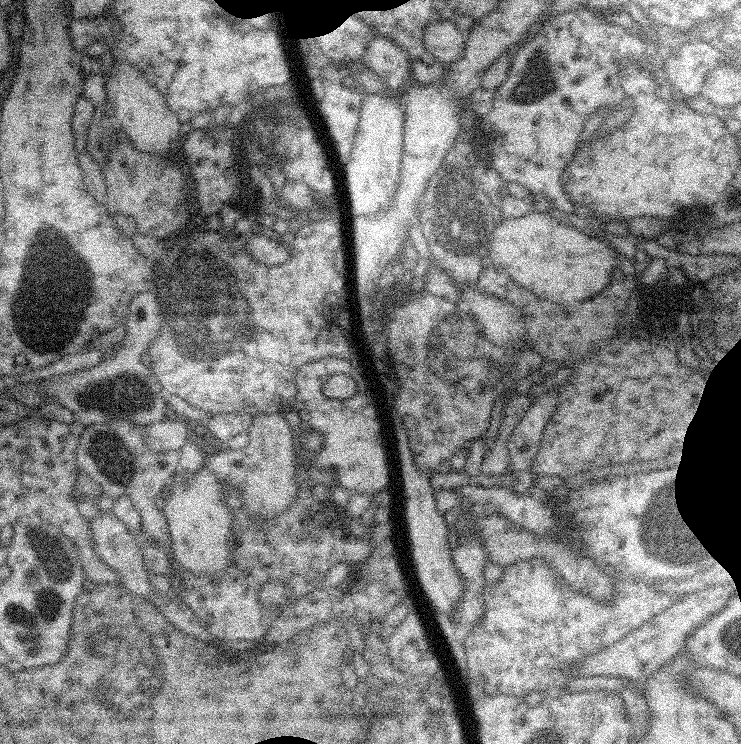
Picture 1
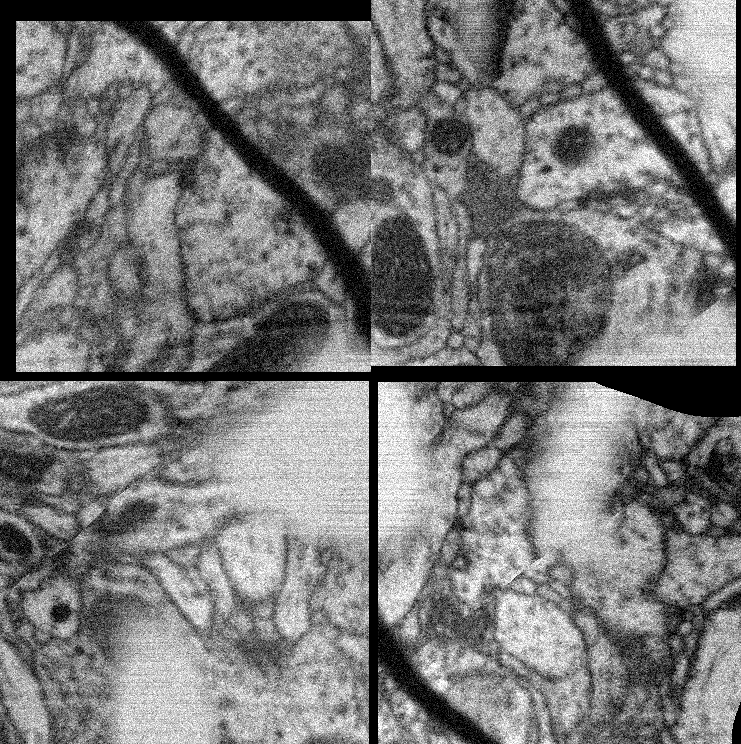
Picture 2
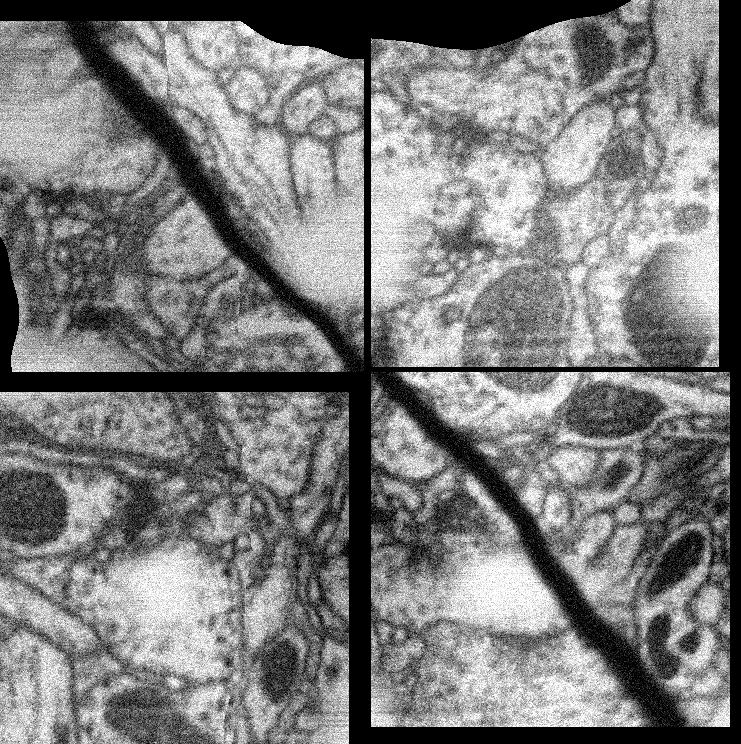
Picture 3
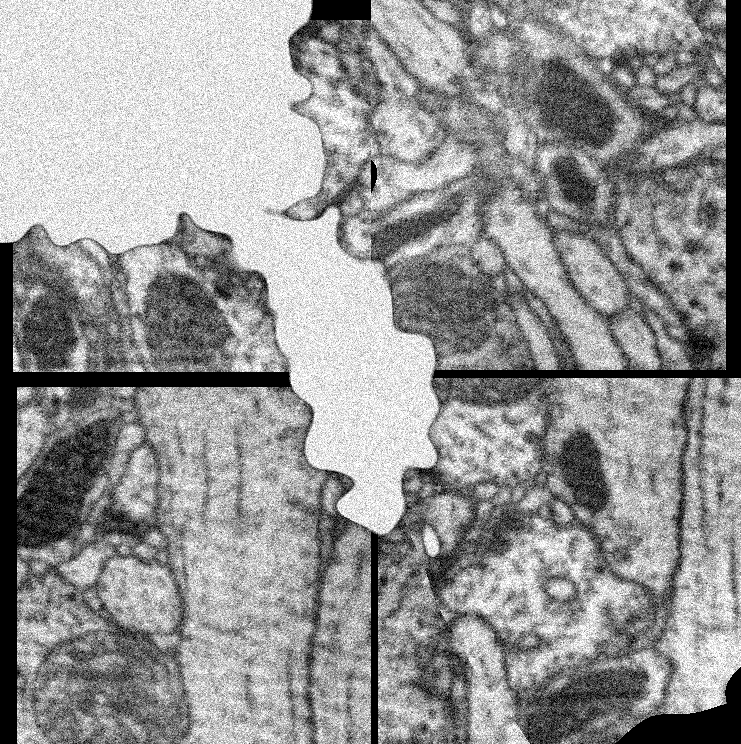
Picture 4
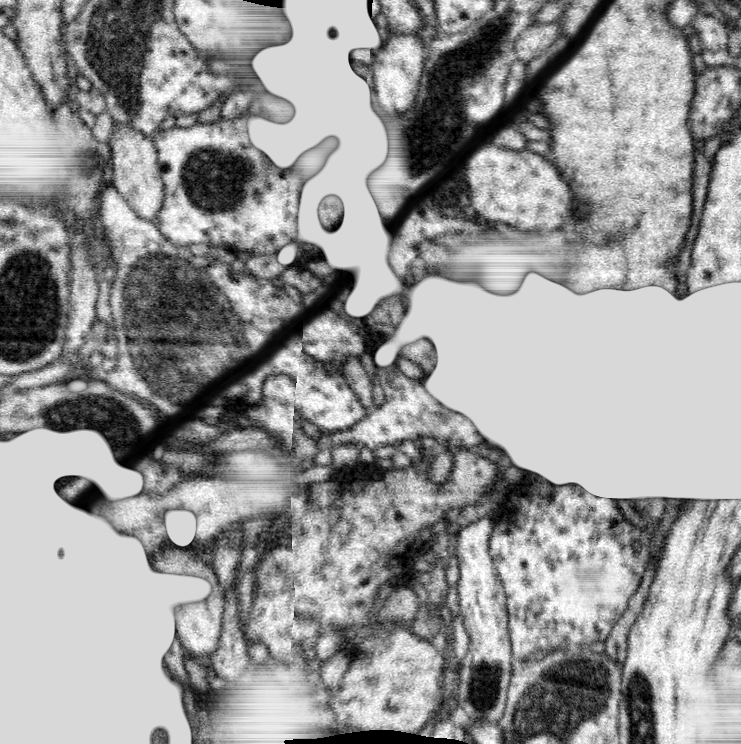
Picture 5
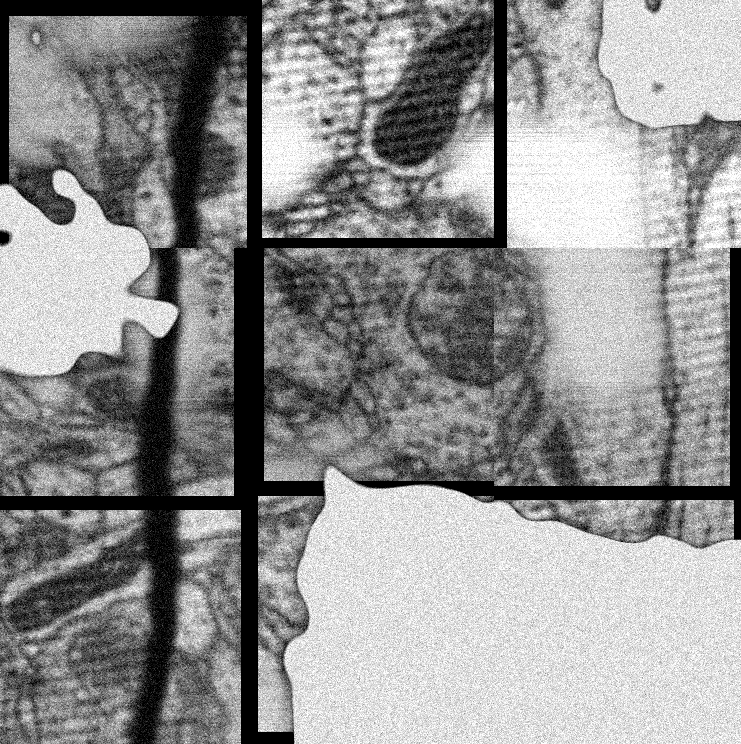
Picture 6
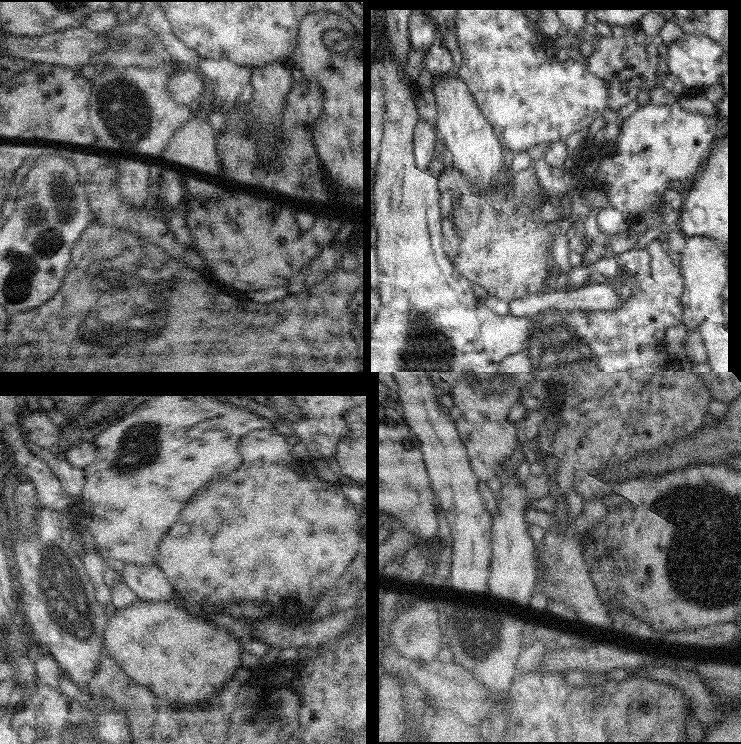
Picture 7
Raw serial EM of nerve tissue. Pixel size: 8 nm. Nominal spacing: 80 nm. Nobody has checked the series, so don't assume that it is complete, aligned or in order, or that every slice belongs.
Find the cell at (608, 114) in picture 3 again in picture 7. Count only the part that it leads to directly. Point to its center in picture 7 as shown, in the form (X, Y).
(474, 145)

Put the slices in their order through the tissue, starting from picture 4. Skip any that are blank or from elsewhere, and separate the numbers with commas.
4, 6, 5, 2, 3, 1, 7

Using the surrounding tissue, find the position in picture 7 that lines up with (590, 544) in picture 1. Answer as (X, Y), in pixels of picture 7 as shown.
(624, 573)

